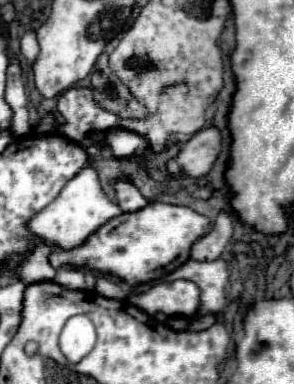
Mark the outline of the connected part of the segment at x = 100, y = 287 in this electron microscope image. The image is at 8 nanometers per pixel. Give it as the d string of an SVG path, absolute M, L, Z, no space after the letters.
M105 276L97 280L97 292L103 294L105 298L113 298L113 300L125 300L127 298L123 288L119 284L115 284L111 278L105 278Z

